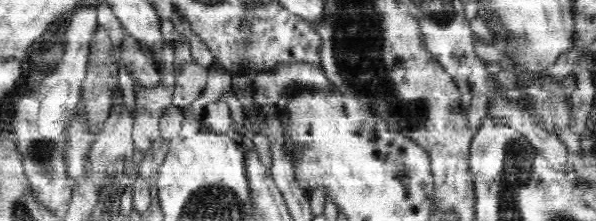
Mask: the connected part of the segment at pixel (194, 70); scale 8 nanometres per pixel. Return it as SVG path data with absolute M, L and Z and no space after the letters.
M192 58L184 66L175 71L175 87L172 106L183 108L191 105L201 95L207 83L208 67L201 66Z

